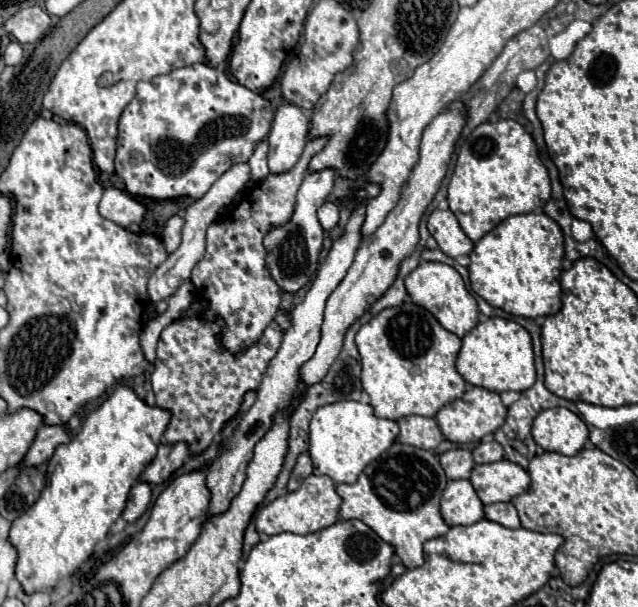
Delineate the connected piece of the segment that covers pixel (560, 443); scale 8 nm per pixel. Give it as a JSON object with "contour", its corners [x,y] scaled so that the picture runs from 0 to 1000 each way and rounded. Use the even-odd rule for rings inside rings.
{"contour":[[[887,671],[843,680],[834,697],[834,720],[853,743],[903,750],[922,727],[918,697]]]}

